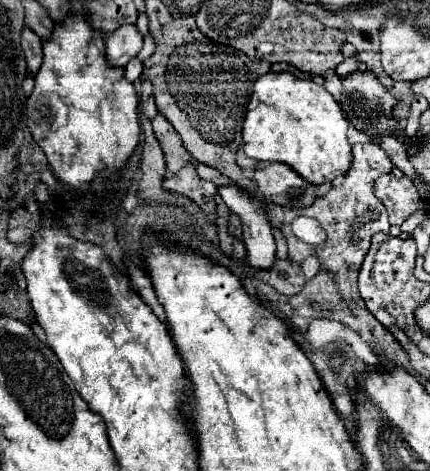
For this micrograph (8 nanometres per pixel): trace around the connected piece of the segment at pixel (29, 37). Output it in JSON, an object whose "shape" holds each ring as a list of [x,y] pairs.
{"shape":[[[27,25],[23,27],[25,31],[21,31],[21,47],[23,47],[23,53],[27,57],[27,71],[29,73],[35,73],[41,65],[41,41],[39,37],[33,33],[33,29],[27,29]]]}

